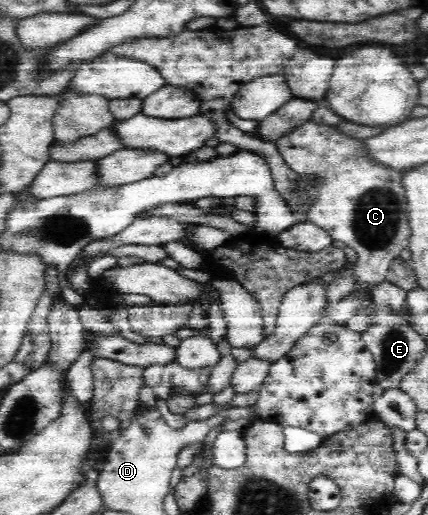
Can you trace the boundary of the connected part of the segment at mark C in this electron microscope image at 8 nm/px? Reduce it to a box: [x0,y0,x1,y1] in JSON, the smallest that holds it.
[274,120,412,305]

